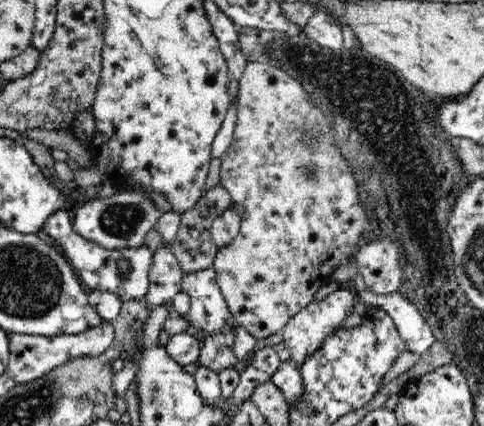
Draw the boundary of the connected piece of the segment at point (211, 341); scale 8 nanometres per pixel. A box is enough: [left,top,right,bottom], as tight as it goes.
[198,328,239,374]

